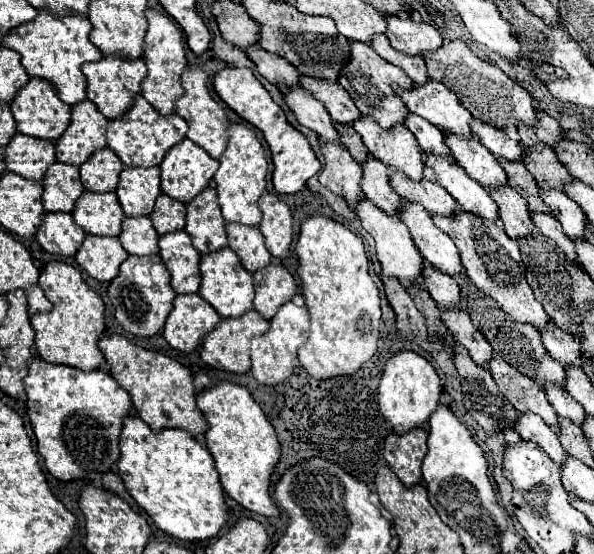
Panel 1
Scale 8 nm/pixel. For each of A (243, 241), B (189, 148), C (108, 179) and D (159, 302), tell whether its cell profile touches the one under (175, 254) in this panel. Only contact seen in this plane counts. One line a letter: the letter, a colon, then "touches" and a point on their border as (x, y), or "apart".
A: apart
B: apart
C: apart
D: touches (168, 273)

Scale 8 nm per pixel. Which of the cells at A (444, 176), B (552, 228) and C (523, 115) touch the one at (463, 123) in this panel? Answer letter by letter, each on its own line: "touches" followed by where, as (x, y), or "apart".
A: apart
B: apart
C: touches (455, 96)

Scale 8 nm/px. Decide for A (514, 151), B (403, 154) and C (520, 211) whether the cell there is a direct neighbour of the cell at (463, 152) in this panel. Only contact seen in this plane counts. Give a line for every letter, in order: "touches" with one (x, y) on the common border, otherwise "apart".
A: touches (486, 147)
B: apart
C: touches (497, 188)

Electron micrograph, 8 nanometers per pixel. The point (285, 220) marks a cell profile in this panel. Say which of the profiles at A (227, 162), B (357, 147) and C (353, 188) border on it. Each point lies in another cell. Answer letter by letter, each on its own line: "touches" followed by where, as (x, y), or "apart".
A: touches (259, 207)
B: apart
C: apart

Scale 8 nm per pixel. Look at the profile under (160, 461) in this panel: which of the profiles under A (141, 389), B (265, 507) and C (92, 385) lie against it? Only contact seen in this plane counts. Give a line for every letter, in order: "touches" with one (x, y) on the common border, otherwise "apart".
A: touches (164, 427)
B: touches (214, 465)
C: touches (118, 439)

